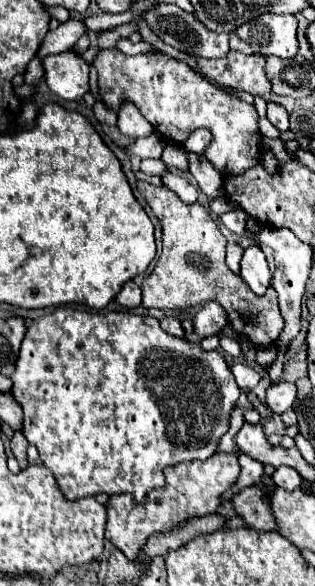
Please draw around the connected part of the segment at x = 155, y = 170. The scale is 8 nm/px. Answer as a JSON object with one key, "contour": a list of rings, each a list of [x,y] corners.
{"contour":[[[142,160],[140,170],[146,172],[146,174],[156,174],[156,176],[160,176],[166,168],[164,168],[164,164],[162,164],[160,160]]]}

